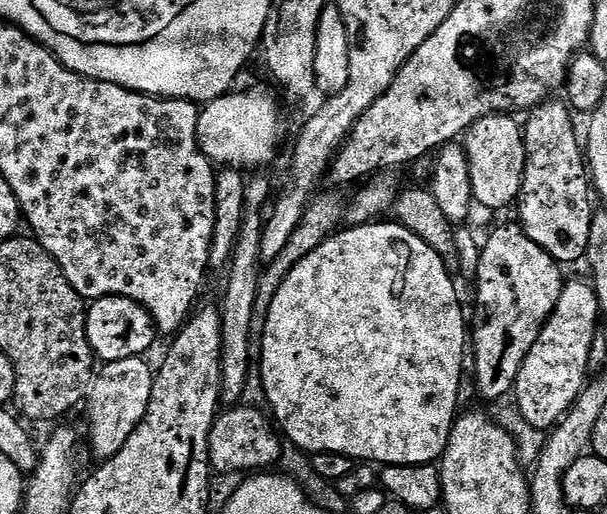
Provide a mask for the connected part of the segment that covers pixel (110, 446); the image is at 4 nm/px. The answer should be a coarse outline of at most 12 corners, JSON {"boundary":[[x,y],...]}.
{"boundary":[[144,357],[104,363],[89,387],[89,446],[115,456],[147,412]]}

